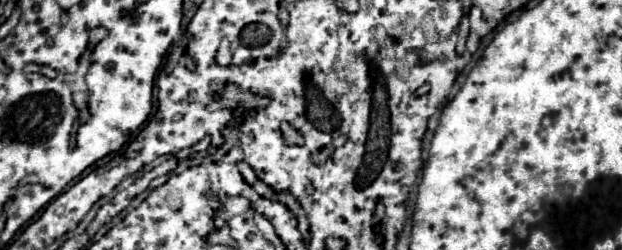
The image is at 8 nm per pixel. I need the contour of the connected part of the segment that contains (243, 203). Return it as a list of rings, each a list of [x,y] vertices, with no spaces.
[[[244,197],[225,198],[224,201],[224,216],[225,220],[230,219],[235,215],[240,215],[251,208],[248,199]]]

